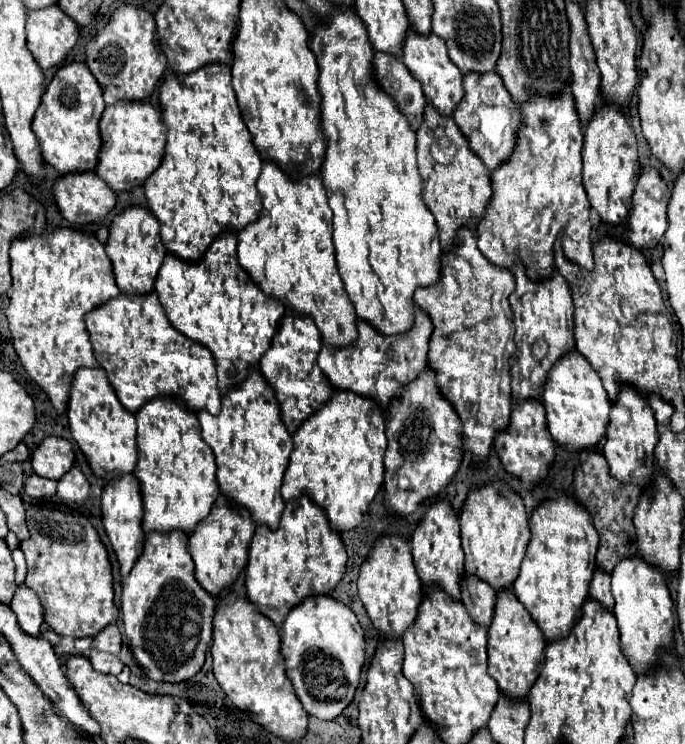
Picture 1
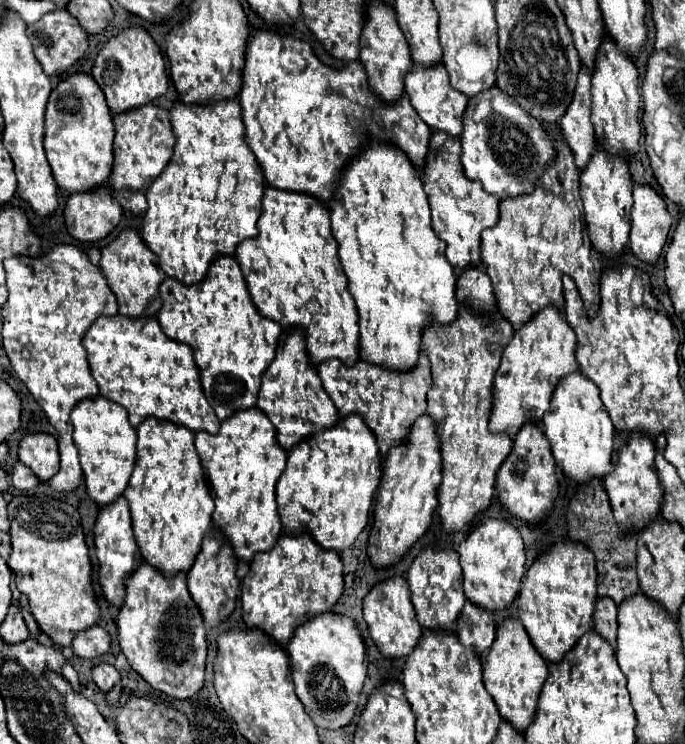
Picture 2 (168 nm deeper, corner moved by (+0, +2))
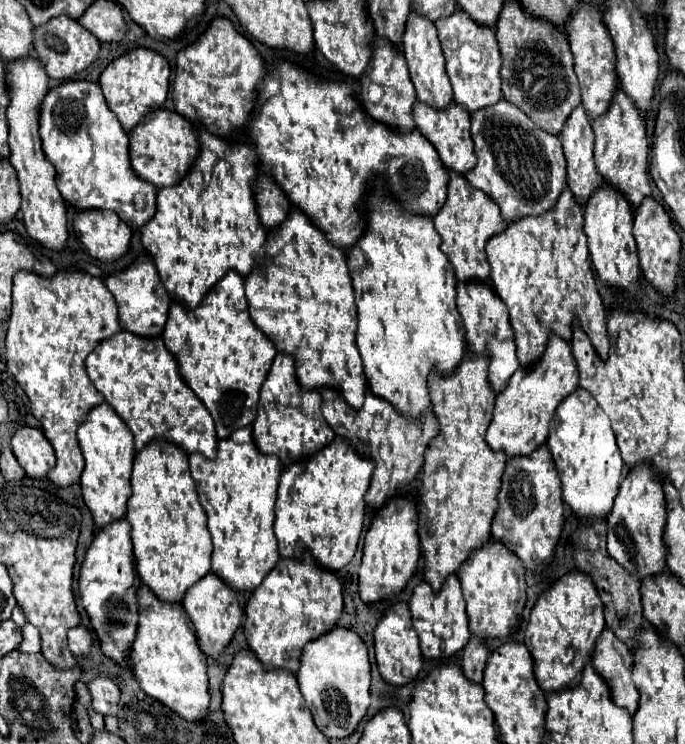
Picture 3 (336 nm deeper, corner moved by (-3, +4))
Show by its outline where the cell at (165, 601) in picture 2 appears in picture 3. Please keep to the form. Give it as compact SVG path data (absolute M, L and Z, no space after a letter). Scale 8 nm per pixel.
M140 587L138 603L140 623L136 641L130 651L130 667L134 677L148 697L160 701L186 721L202 721L208 715L210 705L206 675L208 663L198 647L186 611L182 609L182 605L162 603L148 587Z

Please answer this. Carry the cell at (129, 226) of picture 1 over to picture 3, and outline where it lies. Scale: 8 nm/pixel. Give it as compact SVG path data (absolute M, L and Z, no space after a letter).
M140 255L128 269L110 275L106 281L106 287L110 289L120 315L122 329L136 333L138 337L160 337L162 327L166 323L166 315L170 309L170 297L166 295L166 289L160 283L160 275L156 271L156 265L148 255Z

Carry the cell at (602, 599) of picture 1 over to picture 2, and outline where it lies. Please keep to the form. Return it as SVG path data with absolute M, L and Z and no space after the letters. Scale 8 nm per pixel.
M597 597L593 621L595 621L597 633L603 635L615 647L615 635L617 635L617 605L609 597Z

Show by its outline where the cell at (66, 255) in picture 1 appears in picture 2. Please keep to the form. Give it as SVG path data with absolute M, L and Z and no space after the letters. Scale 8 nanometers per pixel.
M59 243L37 257L9 257L5 271L9 299L3 307L3 347L17 377L41 405L49 423L59 431L61 471L49 479L49 485L59 493L69 493L83 479L71 437L73 425L69 413L77 401L99 395L81 339L97 317L117 313L117 299L101 269L75 245Z

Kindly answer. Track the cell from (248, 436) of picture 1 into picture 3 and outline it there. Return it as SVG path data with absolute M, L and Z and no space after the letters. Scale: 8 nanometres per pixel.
M252 425L218 441L218 455L214 461L198 453L190 455L190 475L196 481L198 493L206 497L202 507L214 543L210 573L218 575L236 593L252 593L280 559L272 529L280 473L282 469L276 455L262 455L254 447Z

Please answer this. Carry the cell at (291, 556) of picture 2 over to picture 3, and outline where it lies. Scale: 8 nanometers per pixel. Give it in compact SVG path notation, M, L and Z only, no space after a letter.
M306 553L302 561L280 559L256 587L246 607L244 635L266 669L296 673L306 643L328 633L342 615L342 587L334 573L324 571Z

